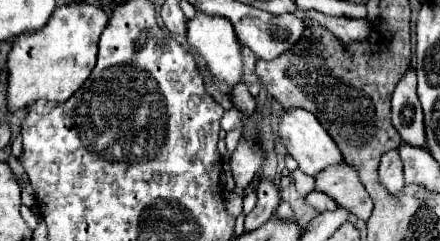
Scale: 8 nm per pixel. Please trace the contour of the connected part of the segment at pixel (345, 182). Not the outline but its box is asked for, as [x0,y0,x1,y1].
[314,162,372,220]

